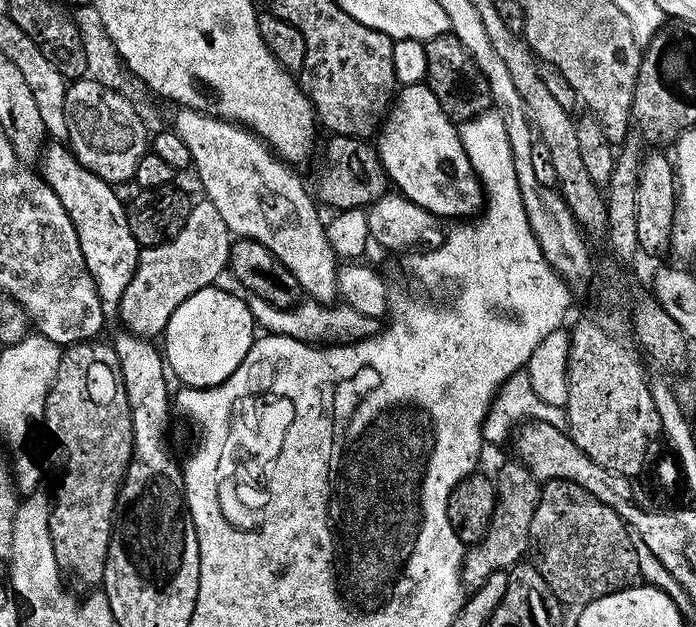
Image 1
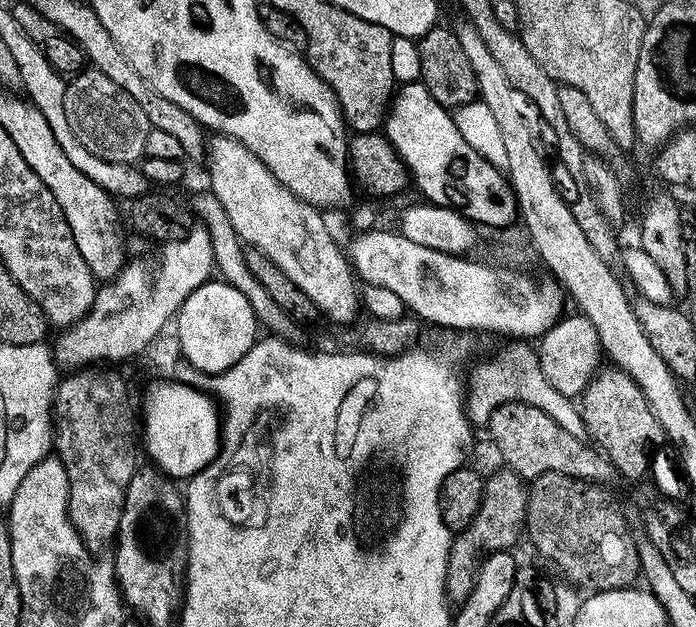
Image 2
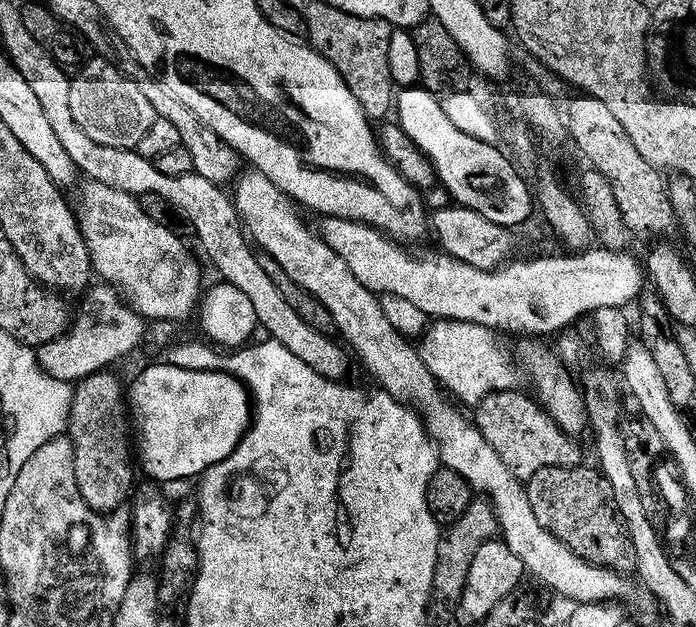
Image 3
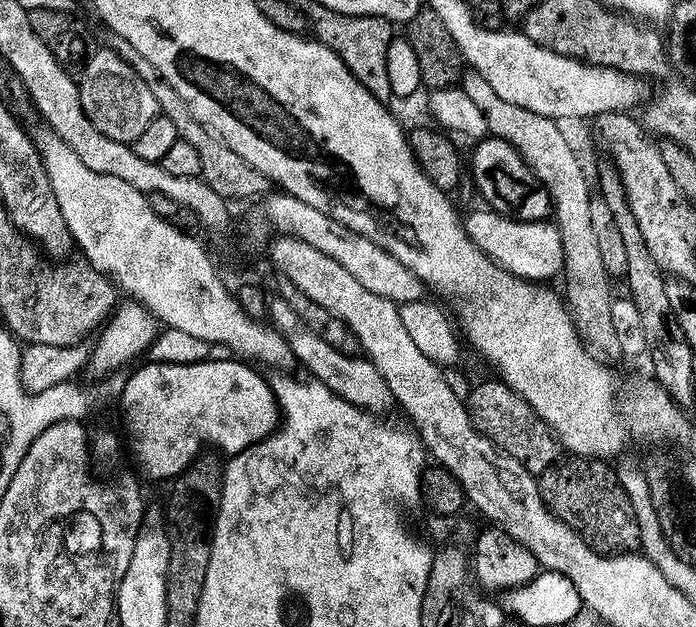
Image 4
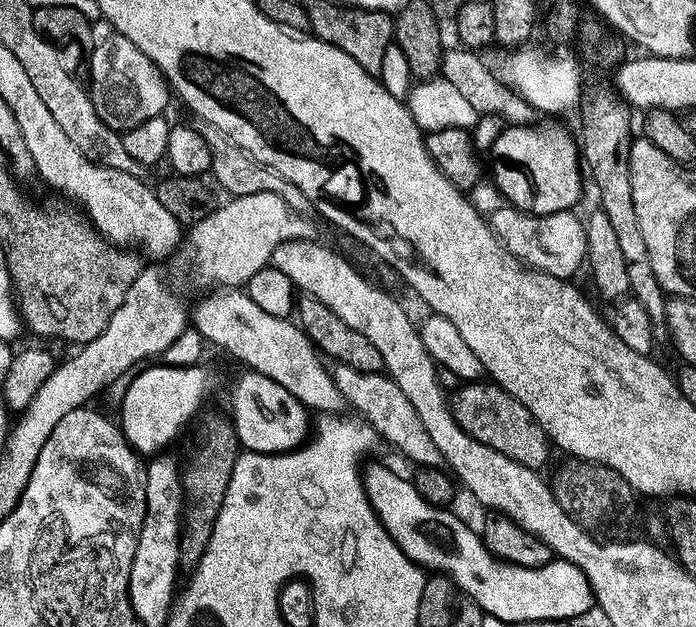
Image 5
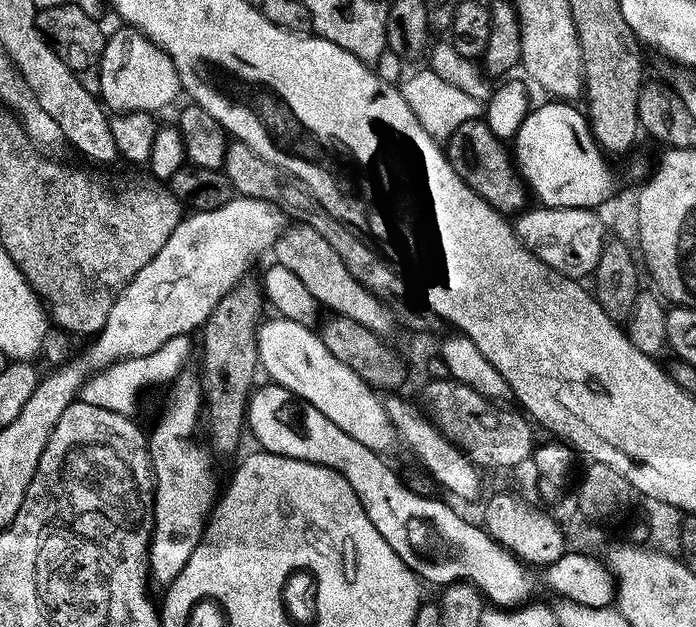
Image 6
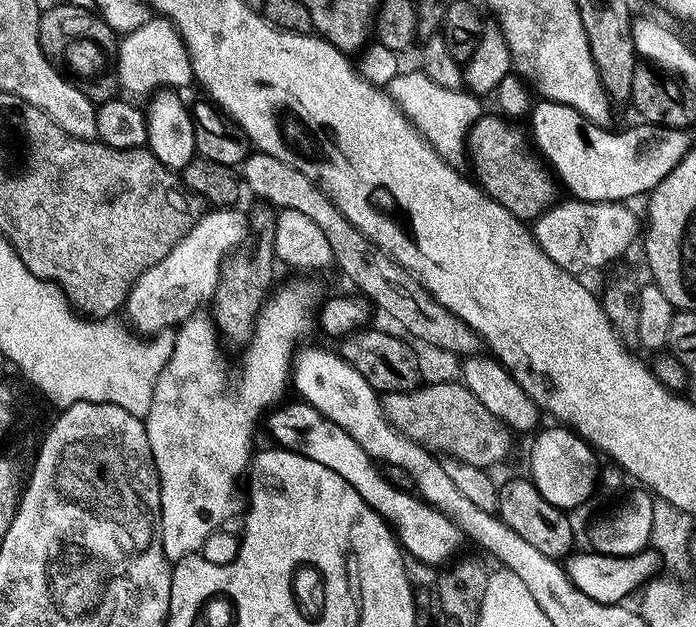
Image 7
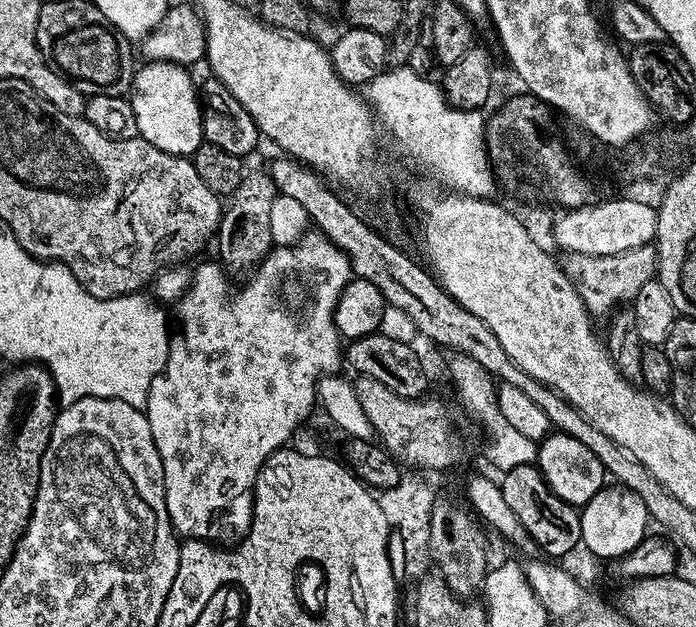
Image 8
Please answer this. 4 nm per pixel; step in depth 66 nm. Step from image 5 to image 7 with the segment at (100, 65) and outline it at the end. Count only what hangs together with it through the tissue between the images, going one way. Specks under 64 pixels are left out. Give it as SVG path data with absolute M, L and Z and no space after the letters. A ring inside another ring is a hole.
M161 16L148 18L138 29L125 33L119 39L114 75L117 85L123 91L125 89L130 92L128 94L132 96L146 93L149 95L161 88L184 90L184 87L191 85L195 79L180 32L168 17Z

